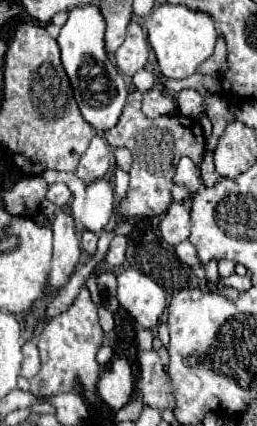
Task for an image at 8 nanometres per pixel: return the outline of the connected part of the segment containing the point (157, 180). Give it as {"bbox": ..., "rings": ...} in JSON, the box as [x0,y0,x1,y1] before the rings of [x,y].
{"bbox":[104,91,204,219],"rings":[[[130,91],[126,107],[116,123],[116,127],[108,129],[104,135],[112,147],[126,147],[132,153],[132,169],[130,169],[130,189],[122,199],[118,199],[118,215],[124,219],[144,217],[144,215],[160,215],[172,203],[172,175],[176,167],[176,159],[180,155],[188,155],[196,165],[200,165],[204,155],[204,133],[196,119],[178,117],[158,117],[148,119],[140,111],[140,91]]]}

